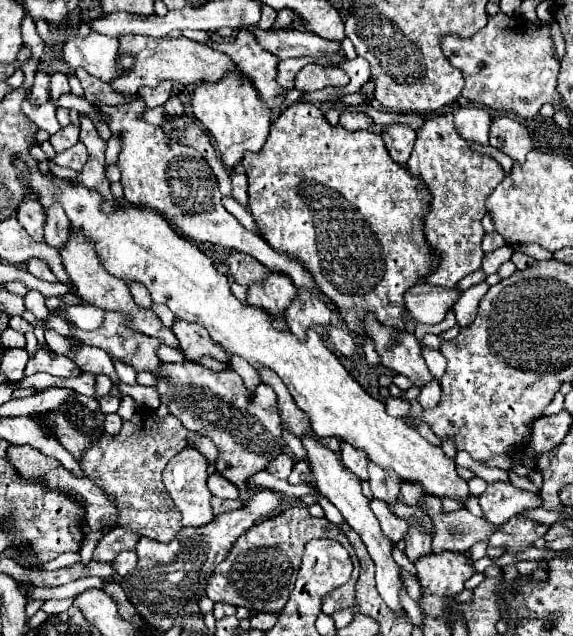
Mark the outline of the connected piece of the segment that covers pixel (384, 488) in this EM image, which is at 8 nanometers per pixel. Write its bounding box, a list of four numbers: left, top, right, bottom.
[367,462,399,504]

